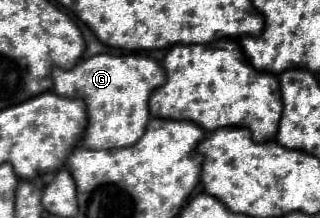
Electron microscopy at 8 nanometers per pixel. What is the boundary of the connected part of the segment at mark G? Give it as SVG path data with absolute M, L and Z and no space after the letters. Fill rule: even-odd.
M97 54L79 62L71 70L53 70L55 92L67 98L81 98L87 104L87 130L81 146L91 150L133 146L147 128L149 122L149 96L155 86L163 86L163 66L143 54Z

